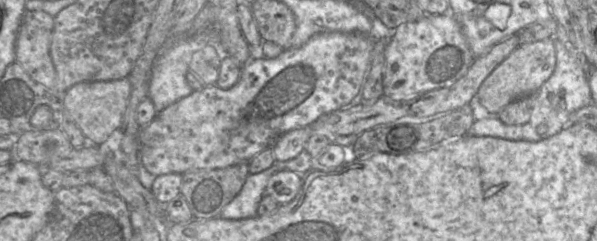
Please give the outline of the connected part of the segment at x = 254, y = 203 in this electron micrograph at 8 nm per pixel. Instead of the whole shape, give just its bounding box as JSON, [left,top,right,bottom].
[219,168,272,220]

